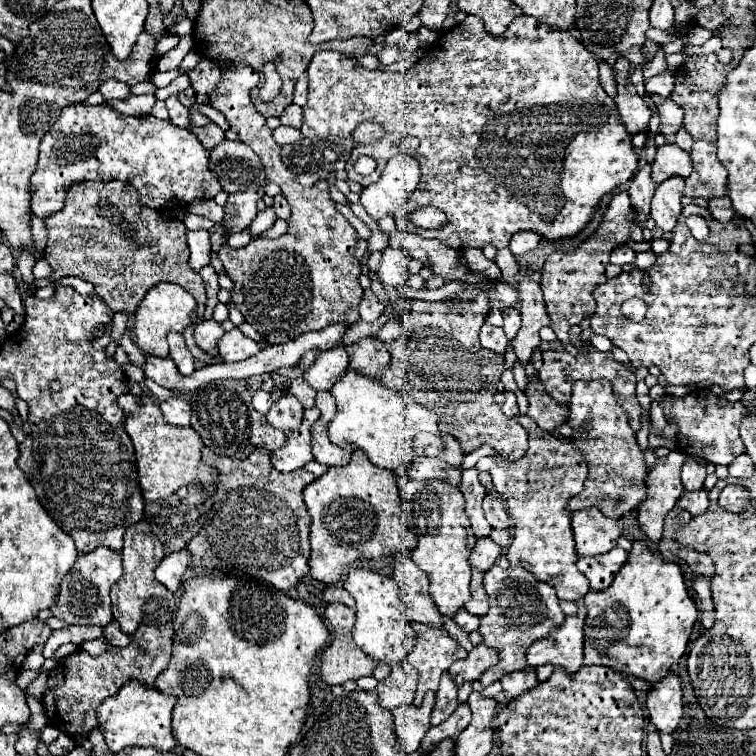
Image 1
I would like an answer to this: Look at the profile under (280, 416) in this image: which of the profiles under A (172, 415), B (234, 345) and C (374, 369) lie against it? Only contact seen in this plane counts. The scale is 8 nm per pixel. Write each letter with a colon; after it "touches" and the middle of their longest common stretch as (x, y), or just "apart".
A: apart
B: apart
C: apart

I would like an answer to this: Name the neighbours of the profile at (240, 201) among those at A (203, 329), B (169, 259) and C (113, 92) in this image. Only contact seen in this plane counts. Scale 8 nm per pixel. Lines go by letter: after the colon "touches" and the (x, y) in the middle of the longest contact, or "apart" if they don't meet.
A: apart
B: apart
C: apart

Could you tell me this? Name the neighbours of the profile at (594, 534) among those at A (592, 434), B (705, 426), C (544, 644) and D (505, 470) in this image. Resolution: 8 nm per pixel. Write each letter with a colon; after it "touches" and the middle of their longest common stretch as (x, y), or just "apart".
A: touches (599, 509)
B: apart
C: apart
D: touches (573, 534)

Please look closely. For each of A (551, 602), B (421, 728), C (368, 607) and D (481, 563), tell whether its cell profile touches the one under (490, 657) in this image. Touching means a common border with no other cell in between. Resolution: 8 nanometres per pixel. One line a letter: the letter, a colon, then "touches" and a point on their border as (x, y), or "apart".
A: touches (497, 658)
B: apart
C: apart
D: apart

